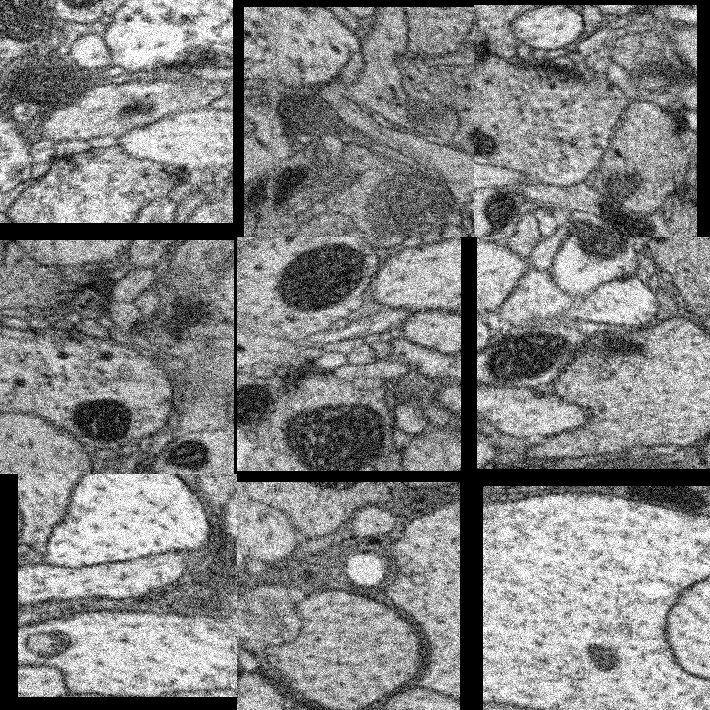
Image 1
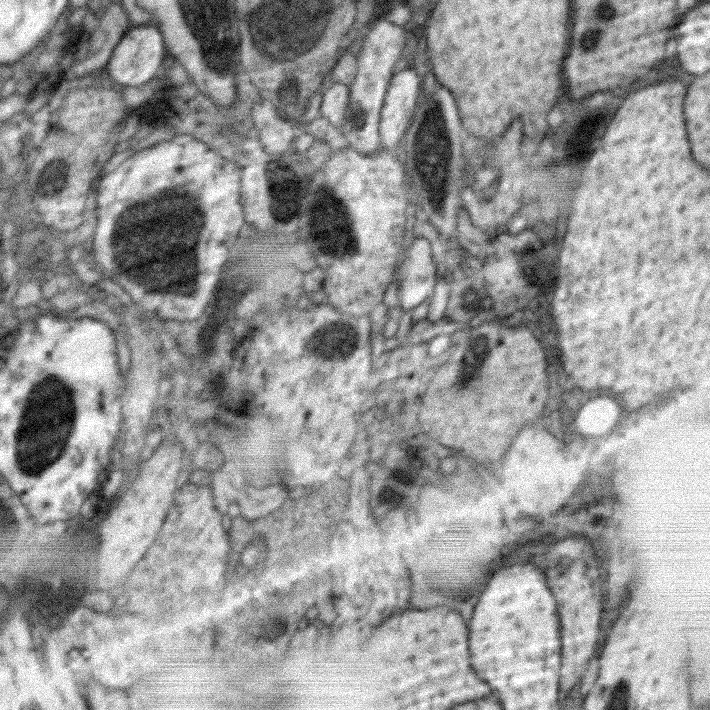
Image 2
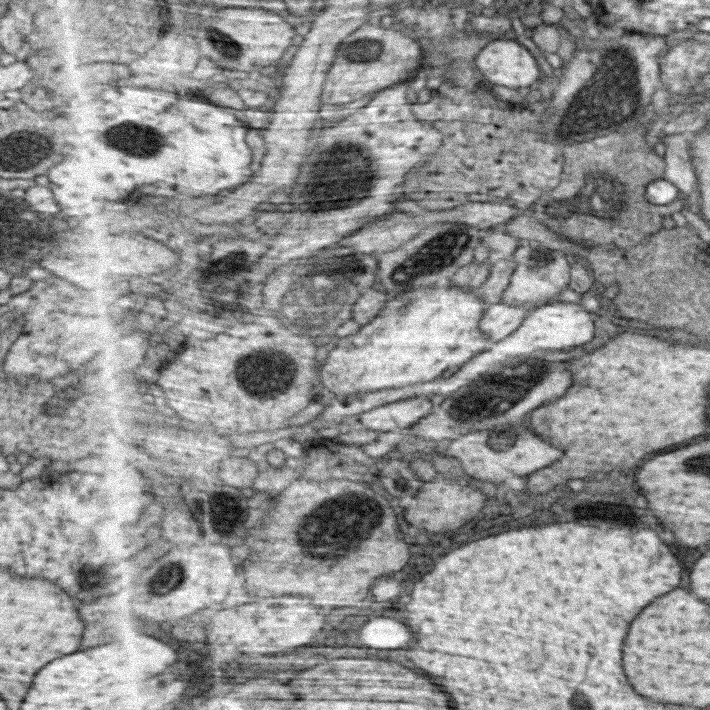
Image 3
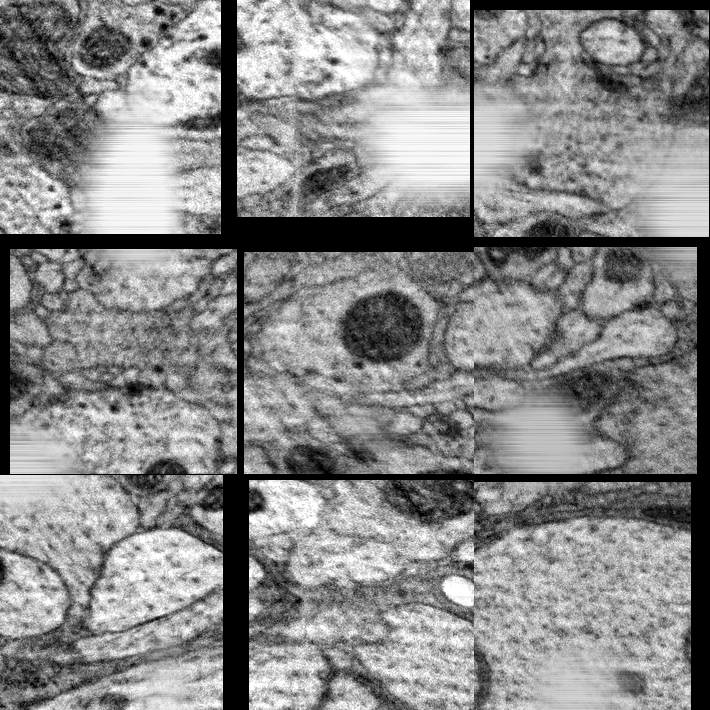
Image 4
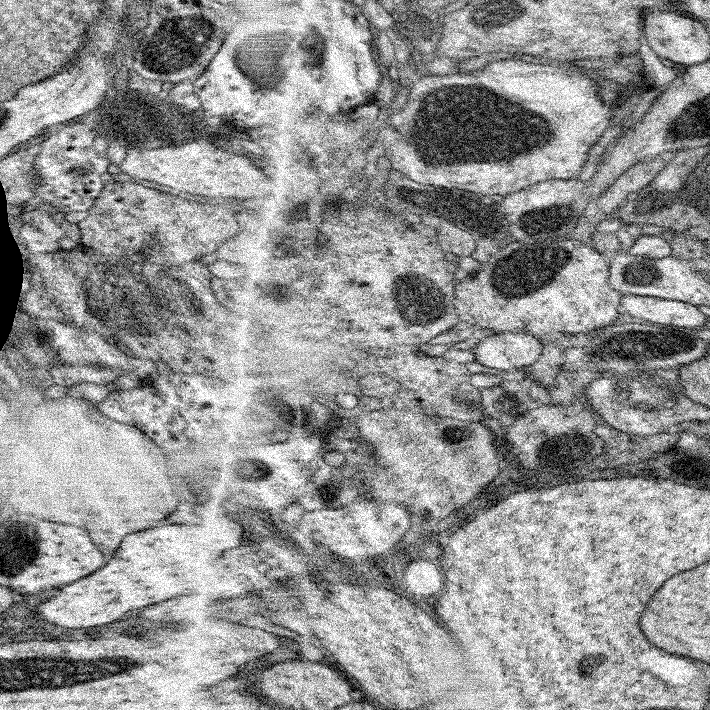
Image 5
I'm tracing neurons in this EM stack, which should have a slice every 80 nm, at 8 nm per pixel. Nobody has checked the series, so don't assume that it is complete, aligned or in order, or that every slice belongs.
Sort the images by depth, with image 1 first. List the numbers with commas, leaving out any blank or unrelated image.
1, 4, 3, 2, 5

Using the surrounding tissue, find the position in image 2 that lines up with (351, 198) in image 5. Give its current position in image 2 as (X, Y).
(207, 376)

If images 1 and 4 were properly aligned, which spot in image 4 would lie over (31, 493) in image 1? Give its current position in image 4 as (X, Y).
(69, 570)

